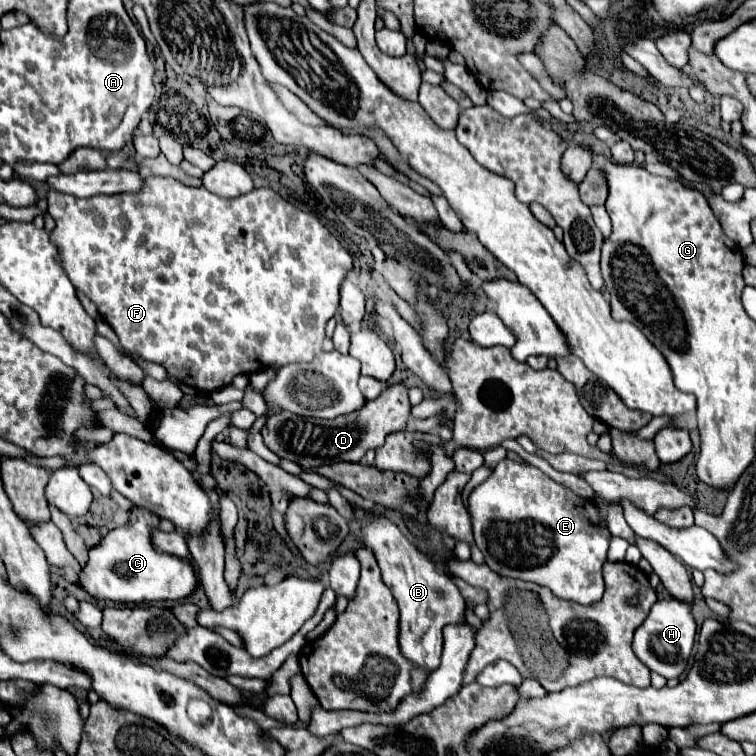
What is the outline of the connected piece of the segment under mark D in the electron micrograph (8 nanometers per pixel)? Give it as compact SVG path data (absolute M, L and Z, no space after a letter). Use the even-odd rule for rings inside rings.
M393 385L387 387L377 399L367 401L363 409L335 417L331 421L327 419L311 419L311 417L299 417L289 415L289 411L279 411L277 415L271 415L267 423L261 429L265 445L277 453L281 459L295 461L301 467L321 467L329 463L359 463L369 449L381 447L385 443L385 437L389 433L401 431L407 425L409 419L409 399L407 399L407 387Z

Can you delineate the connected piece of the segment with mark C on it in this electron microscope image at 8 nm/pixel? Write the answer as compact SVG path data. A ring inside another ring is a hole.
M135 507L125 527L107 533L95 547L89 549L89 559L81 567L77 585L85 589L93 599L135 599L115 603L151 603L151 601L177 601L187 597L195 589L195 571L187 559L159 553L151 545L149 529L157 527L159 519L149 511Z

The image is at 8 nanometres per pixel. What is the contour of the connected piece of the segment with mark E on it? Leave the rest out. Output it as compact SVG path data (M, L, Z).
M503 459L487 481L469 493L469 513L475 543L485 555L485 563L495 573L549 587L557 597L583 605L597 603L603 597L603 565L607 561L611 533L607 521L601 519L597 505L589 499L583 499L569 487L553 481L531 463Z

